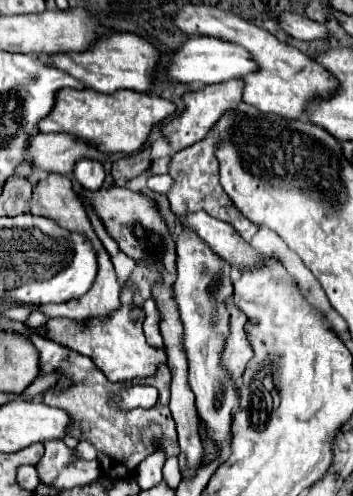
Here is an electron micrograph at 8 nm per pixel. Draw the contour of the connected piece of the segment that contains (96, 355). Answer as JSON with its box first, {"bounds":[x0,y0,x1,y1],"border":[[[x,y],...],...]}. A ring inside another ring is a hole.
{"bounds":[44,306,166,382],"border":[[[120,306],[110,318],[92,318],[86,324],[74,320],[52,318],[44,326],[50,340],[76,350],[88,356],[102,372],[108,376],[110,382],[132,382],[136,378],[150,378],[156,374],[160,364],[166,362],[166,350],[154,348],[146,342],[142,324],[144,324],[144,310],[138,306]]]}

